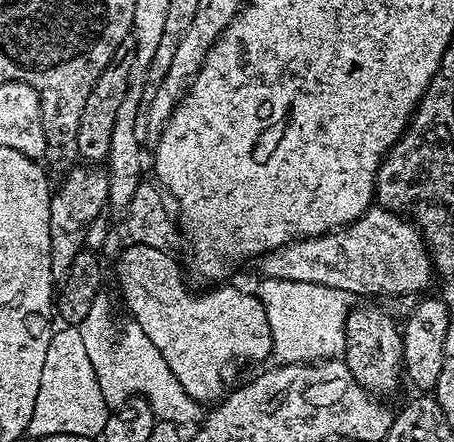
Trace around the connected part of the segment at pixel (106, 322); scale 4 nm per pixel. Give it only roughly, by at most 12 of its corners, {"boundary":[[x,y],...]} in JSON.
{"boundary":[[102,294],[79,325],[112,410],[144,396],[186,426],[202,405]]}

